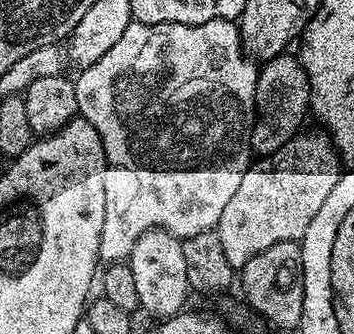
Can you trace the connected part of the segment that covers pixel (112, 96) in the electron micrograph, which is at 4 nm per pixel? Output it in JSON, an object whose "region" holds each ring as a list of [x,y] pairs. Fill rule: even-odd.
{"region":[[[211,19],[207,23],[198,25],[184,25],[183,23],[139,23],[133,21],[127,31],[123,31],[123,36],[119,38],[119,43],[103,55],[103,59],[95,59],[91,67],[80,70],[75,77],[75,95],[77,96],[77,112],[84,117],[95,131],[99,131],[99,139],[103,143],[105,152],[105,163],[108,168],[105,170],[105,206],[103,207],[103,235],[99,235],[99,258],[105,263],[124,262],[139,243],[142,233],[149,230],[149,203],[153,203],[153,195],[157,195],[157,179],[161,179],[167,173],[167,185],[161,189],[161,195],[171,195],[173,201],[177,201],[181,193],[181,183],[179,179],[183,175],[189,175],[193,171],[191,165],[199,167],[211,167],[211,175],[227,185],[229,193],[235,193],[239,188],[239,183],[243,180],[243,175],[249,170],[251,164],[251,150],[249,148],[249,130],[253,128],[253,104],[255,103],[255,83],[257,82],[258,66],[247,56],[241,47],[241,30],[234,22],[224,21],[223,19]]]}

